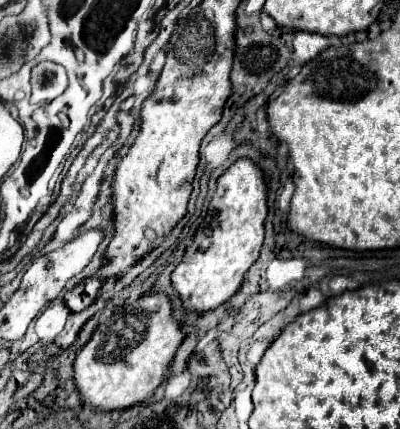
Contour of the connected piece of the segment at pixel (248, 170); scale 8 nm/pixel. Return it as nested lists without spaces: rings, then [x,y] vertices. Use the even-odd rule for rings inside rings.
[[[248,158],[234,162],[218,178],[218,188],[208,210],[220,210],[220,216],[208,216],[206,224],[196,230],[182,262],[172,272],[172,286],[178,290],[184,308],[196,312],[214,310],[232,298],[244,280],[244,274],[260,254],[264,242],[264,220],[268,216],[264,170]]]

